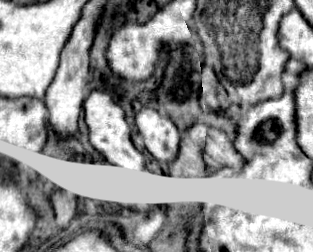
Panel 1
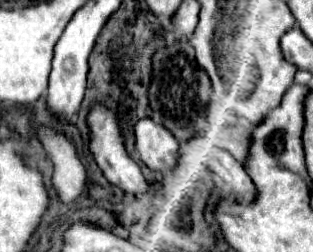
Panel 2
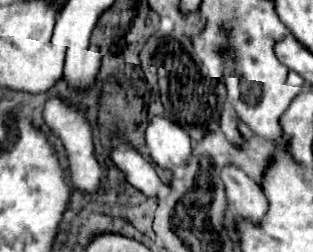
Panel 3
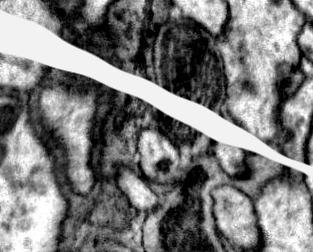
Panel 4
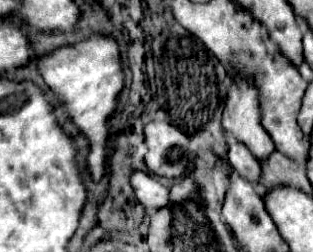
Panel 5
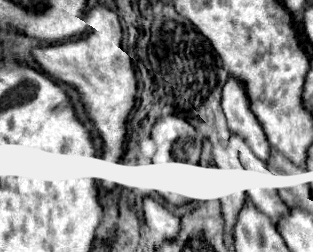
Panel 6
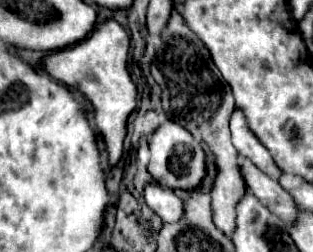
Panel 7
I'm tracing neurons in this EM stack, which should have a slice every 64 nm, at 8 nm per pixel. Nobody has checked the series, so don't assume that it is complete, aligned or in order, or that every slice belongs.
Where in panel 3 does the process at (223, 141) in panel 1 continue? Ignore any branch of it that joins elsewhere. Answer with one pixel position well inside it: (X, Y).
(249, 201)

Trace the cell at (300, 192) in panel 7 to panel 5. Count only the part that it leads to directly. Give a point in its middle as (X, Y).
(279, 170)

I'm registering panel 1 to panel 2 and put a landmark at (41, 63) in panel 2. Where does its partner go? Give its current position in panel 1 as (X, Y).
(45, 59)

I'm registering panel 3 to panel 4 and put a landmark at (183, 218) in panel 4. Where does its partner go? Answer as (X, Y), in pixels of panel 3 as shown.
(197, 206)

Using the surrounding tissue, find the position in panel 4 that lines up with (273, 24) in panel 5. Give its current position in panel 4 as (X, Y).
(278, 12)

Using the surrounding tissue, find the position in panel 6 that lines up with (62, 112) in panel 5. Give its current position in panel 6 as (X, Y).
(67, 109)

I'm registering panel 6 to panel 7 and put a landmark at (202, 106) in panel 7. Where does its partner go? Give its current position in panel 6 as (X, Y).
(197, 86)

